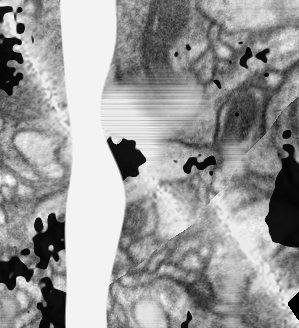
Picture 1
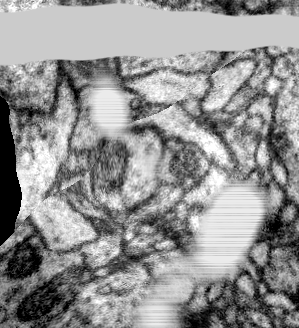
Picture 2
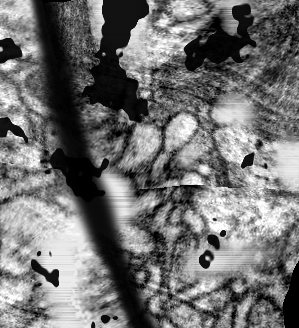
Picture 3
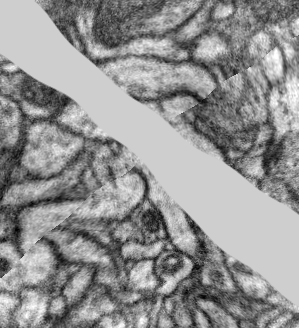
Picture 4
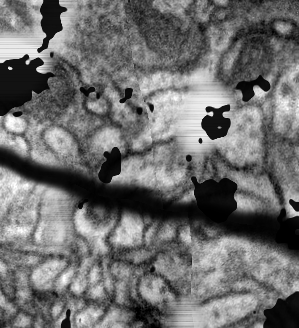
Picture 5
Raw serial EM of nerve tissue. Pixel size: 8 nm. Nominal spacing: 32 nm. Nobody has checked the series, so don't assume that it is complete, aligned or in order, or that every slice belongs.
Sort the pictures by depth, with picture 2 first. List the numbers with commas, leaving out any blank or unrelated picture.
2, 1, 3, 5, 4

